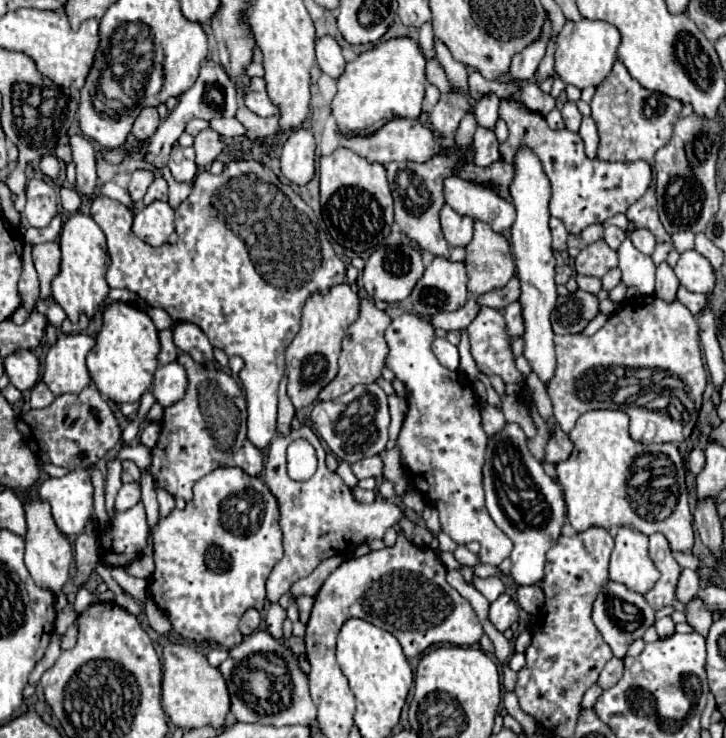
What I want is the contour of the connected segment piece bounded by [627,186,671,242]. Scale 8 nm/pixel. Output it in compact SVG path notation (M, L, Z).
M651 186L635 204L629 206L627 218L635 228L647 228L653 232L657 242L669 242L671 236L665 232L665 228L659 222L657 210L655 210L655 188Z

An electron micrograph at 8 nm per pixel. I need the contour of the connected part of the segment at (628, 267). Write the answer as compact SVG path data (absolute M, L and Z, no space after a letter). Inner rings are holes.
M625 240L619 250L619 270L621 270L621 280L627 288L637 288L639 294L647 296L653 294L655 288L655 262L651 256L639 252L631 240Z

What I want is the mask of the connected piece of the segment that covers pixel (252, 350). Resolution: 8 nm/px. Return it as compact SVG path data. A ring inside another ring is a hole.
M233 158L225 162L225 170L219 176L207 170L197 174L189 198L175 208L179 236L175 244L165 243L164 248L156 248L137 238L131 228L131 212L107 196L97 196L91 202L91 218L107 238L111 256L107 284L111 288L127 288L139 294L149 306L163 308L173 320L197 324L213 346L223 348L227 356L241 356L245 360L239 378L249 410L247 436L257 448L265 450L277 434L277 388L285 374L285 348L301 328L305 300L315 290L327 292L331 286L345 282L345 264L335 254L327 232L321 234L311 206L257 160Z

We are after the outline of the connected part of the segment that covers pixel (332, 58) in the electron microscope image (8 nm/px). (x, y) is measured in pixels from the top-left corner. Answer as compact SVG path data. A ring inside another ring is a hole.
M331 36L319 38L315 44L315 52L317 52L319 68L331 78L339 78L345 68L345 60L341 56L341 46L335 42L335 38Z

